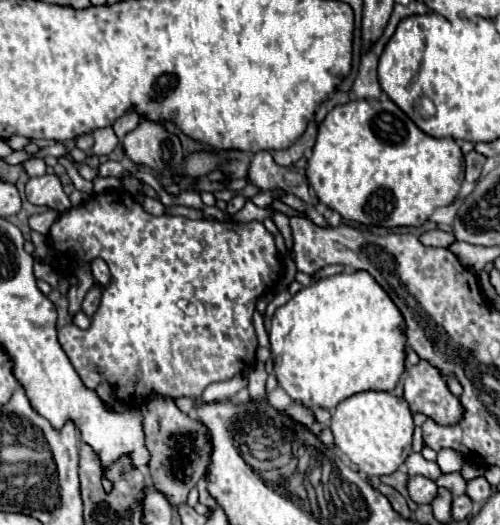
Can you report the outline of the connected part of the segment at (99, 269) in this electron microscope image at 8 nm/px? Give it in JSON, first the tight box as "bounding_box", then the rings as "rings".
{"bounding_box":[92,259,110,287],"rings":[[[94,259],[92,261],[92,273],[94,273],[94,281],[102,287],[108,285],[110,281],[110,271],[108,271],[108,265],[104,259]]]}

